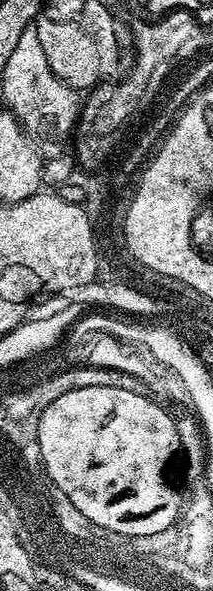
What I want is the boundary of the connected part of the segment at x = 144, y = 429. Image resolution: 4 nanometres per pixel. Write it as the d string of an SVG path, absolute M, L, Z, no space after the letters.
M88 386L84 390L72 390L68 394L60 394L60 398L56 398L56 402L52 402L52 406L48 406L48 410L44 410L44 414L40 418L40 454L42 455L42 464L46 468L50 480L71 499L71 503L76 506L77 510L93 517L98 526L106 524L106 527L126 533L153 532L158 531L158 528L167 530L168 526L172 526L179 515L178 492L166 481L166 467L169 466L174 452L176 456L179 451L175 417L173 415L169 416L156 401L149 400L148 397L149 395L146 394L132 394L132 390L112 390L112 386Z

